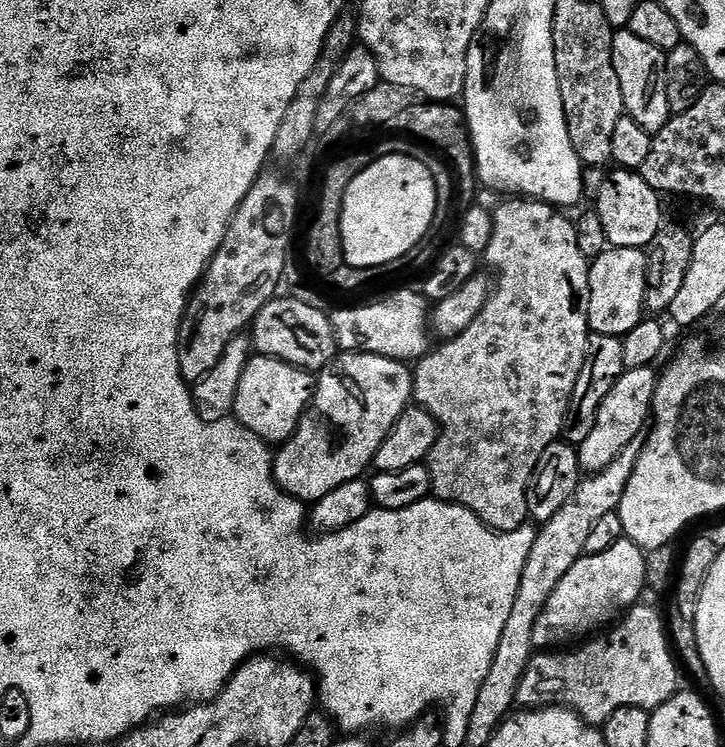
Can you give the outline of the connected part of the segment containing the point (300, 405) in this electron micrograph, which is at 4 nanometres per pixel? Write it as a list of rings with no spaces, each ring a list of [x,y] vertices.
[[[253,355],[238,382],[235,419],[246,426],[246,430],[258,434],[258,438],[265,440],[268,445],[279,446],[296,432],[300,419],[312,402],[313,391],[313,373],[304,372],[278,358]]]

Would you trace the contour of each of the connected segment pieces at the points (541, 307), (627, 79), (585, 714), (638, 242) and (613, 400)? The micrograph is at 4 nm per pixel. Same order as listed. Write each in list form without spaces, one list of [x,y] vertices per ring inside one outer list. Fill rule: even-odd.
[[[508,198],[505,199],[496,210],[492,212],[492,233],[490,234],[490,244],[482,254],[482,260],[489,264],[494,271],[500,272],[494,276],[494,287],[489,291],[488,301],[478,314],[478,318],[474,318],[474,322],[470,322],[470,326],[466,326],[466,330],[462,330],[462,334],[458,334],[458,338],[453,340],[443,341],[439,346],[441,348],[433,347],[427,356],[421,356],[418,363],[415,365],[412,372],[412,394],[415,403],[421,408],[425,408],[429,414],[436,420],[436,425],[439,428],[436,441],[434,442],[434,450],[430,450],[428,459],[426,461],[428,466],[428,473],[430,474],[430,482],[432,483],[431,495],[438,500],[444,500],[448,504],[457,504],[466,510],[470,510],[476,515],[484,525],[492,528],[495,532],[513,532],[518,530],[522,525],[529,523],[530,517],[528,515],[528,503],[526,502],[526,494],[530,486],[530,478],[534,474],[534,470],[538,466],[538,458],[542,458],[542,454],[546,451],[546,446],[557,443],[561,439],[564,431],[564,419],[566,418],[566,410],[570,398],[574,394],[574,386],[578,382],[578,374],[582,374],[582,366],[586,362],[586,346],[588,345],[588,338],[590,329],[588,326],[588,307],[590,306],[590,261],[586,258],[586,254],[582,254],[582,249],[578,247],[578,234],[576,233],[576,225],[570,219],[567,220],[565,213],[559,208],[553,208],[551,204],[544,203],[543,200],[529,200],[527,198]]]
[[[620,30],[613,35],[612,53],[614,54],[614,71],[618,74],[618,82],[622,82],[622,98],[624,99],[624,110],[626,115],[634,118],[642,130],[653,134],[662,131],[667,126],[670,117],[673,115],[670,110],[670,102],[666,98],[666,54],[658,50],[658,46],[650,46],[638,34],[627,30]]]
[[[643,603],[635,604],[611,629],[613,632],[609,634],[608,640],[604,634],[600,634],[576,646],[581,646],[581,648],[537,651],[531,662],[528,663],[528,669],[520,683],[520,689],[516,695],[517,705],[524,710],[570,708],[573,712],[577,712],[587,724],[593,726],[604,725],[610,718],[610,714],[614,714],[614,710],[623,708],[654,710],[658,706],[662,706],[671,696],[676,695],[678,691],[676,683],[679,682],[680,676],[676,673],[678,660],[674,655],[673,645],[670,643],[670,632],[666,627],[665,617],[664,620],[660,617],[660,611],[659,607]]]
[[[621,167],[612,171],[616,172],[609,171],[594,192],[594,211],[598,218],[602,218],[602,227],[606,229],[608,243],[614,248],[647,249],[665,223],[664,212],[660,209],[661,193],[655,192],[650,182],[640,176],[639,171]]]
[[[655,367],[627,369],[614,382],[610,394],[602,398],[602,406],[598,406],[598,418],[594,418],[594,427],[590,429],[590,435],[586,442],[578,446],[580,454],[580,471],[584,474],[601,472],[630,446],[630,442],[639,439],[640,430],[649,423],[652,410],[652,399],[656,393],[656,381],[658,372]]]

